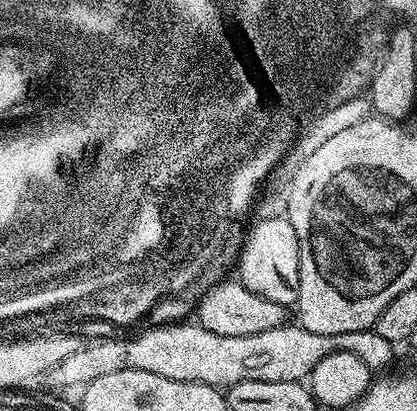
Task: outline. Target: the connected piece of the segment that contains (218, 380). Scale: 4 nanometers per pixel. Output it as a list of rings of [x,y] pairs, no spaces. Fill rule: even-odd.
[[[164,322],[148,327],[148,332],[131,336],[128,340],[92,339],[81,350],[70,354],[51,370],[52,389],[65,386],[86,387],[97,378],[117,374],[117,370],[149,370],[149,374],[161,374],[161,378],[173,378],[177,382],[208,384],[220,390],[231,388],[237,382],[300,382],[306,381],[311,371],[326,356],[336,352],[352,352],[372,370],[387,370],[396,349],[381,334],[373,330],[357,330],[353,334],[313,334],[298,323],[288,322],[265,334],[226,336],[205,330],[198,322]]]

